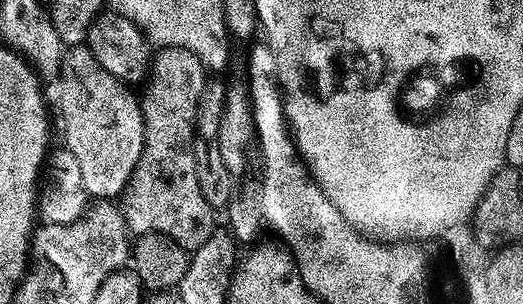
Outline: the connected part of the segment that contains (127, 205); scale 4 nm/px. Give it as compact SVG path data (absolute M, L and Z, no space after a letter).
M164 47L153 52L150 70L144 80L146 92L141 92L140 95L144 117L144 149L140 153L140 161L136 161L136 169L128 185L120 196L126 226L132 229L135 236L149 231L159 231L172 237L172 241L176 241L176 245L180 245L187 253L192 253L200 245L204 245L216 230L216 209L202 192L200 181L196 177L198 159L194 155L198 102L207 78L207 67L200 61L200 57L196 57L196 53L188 53L188 49Z

